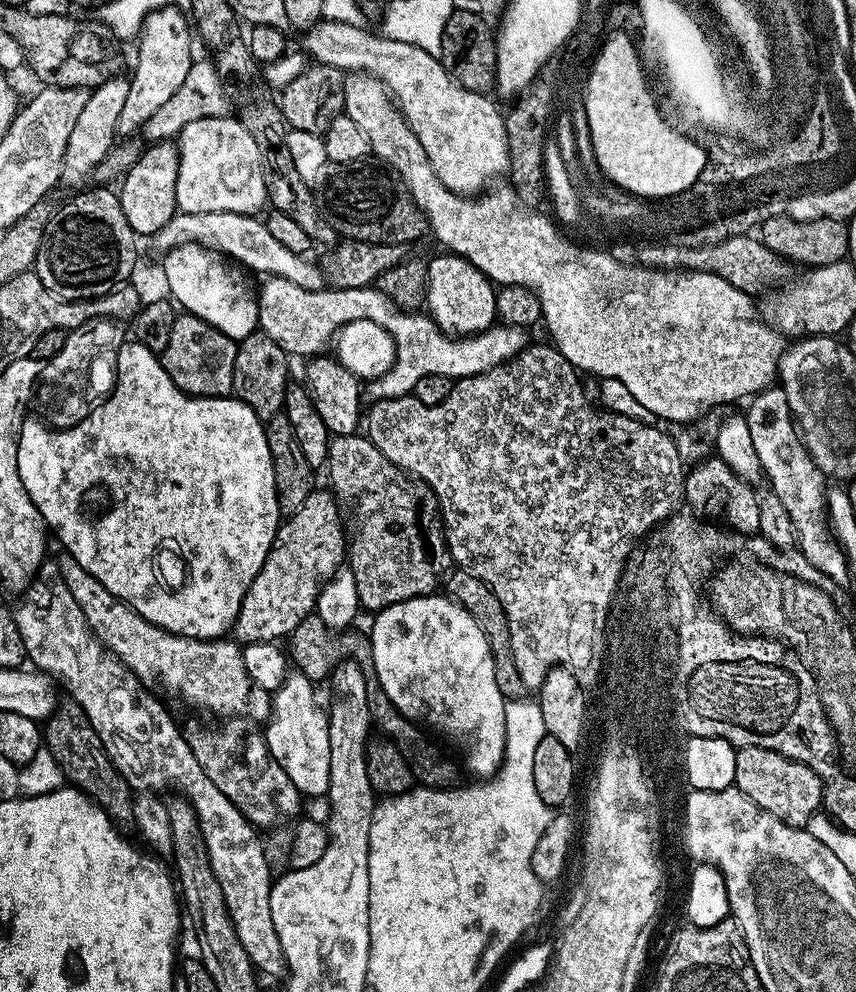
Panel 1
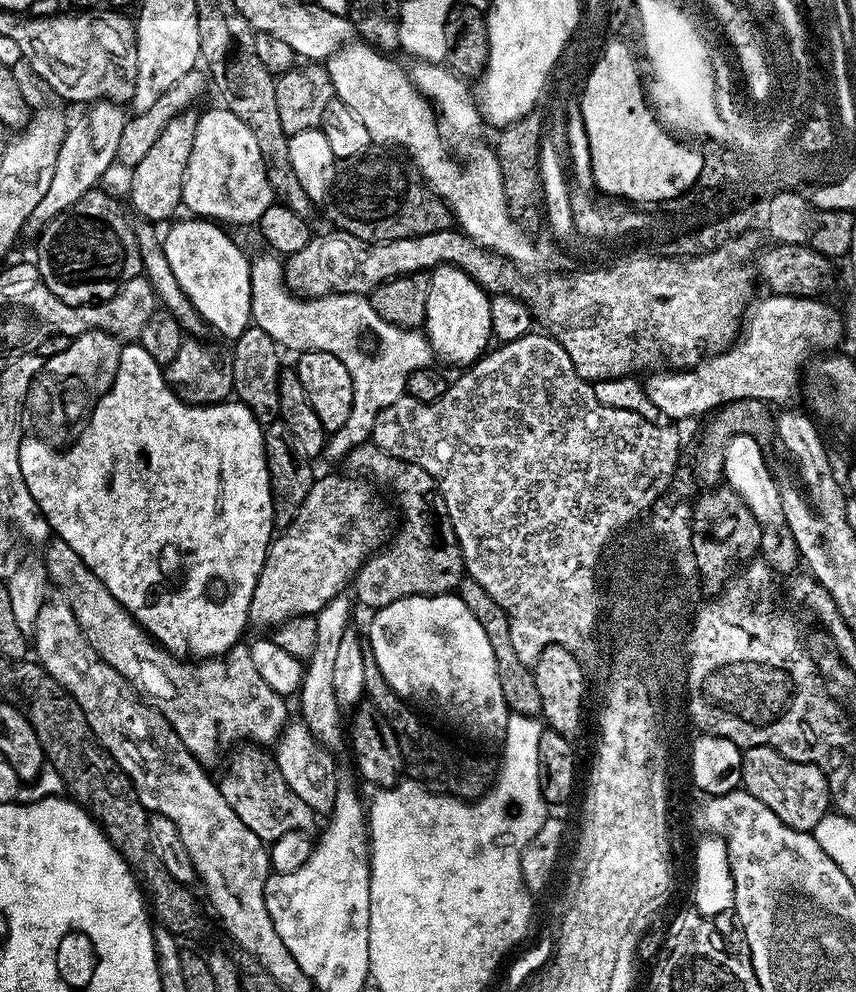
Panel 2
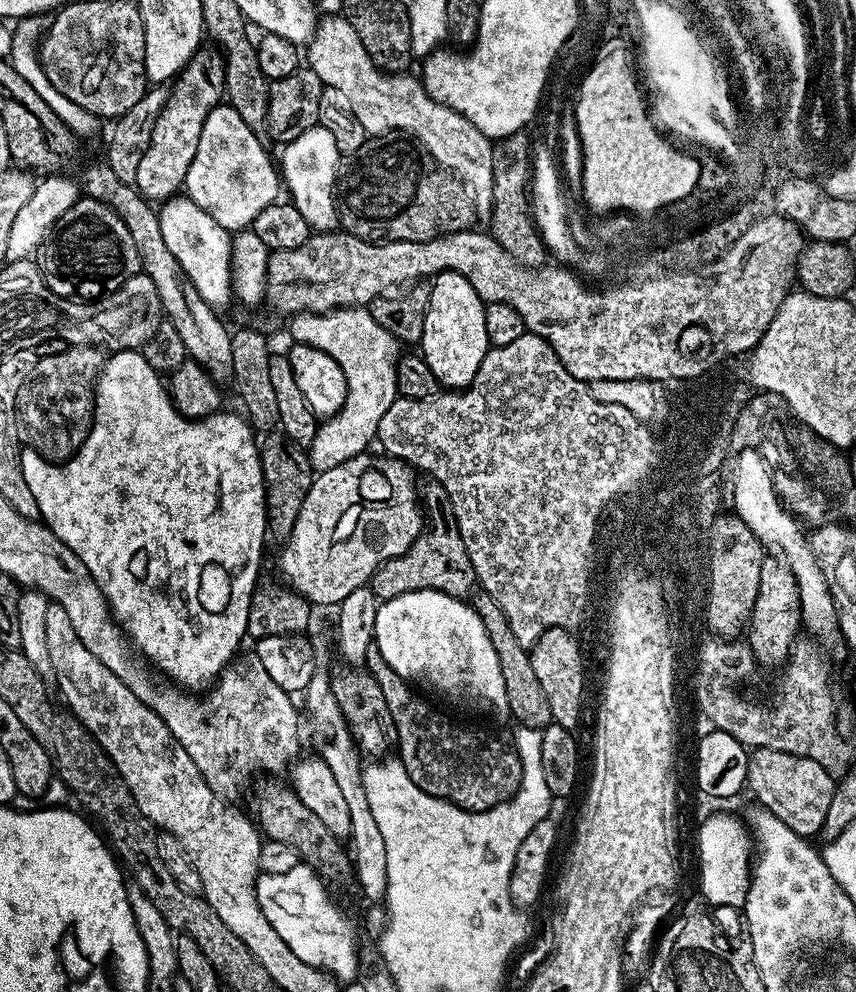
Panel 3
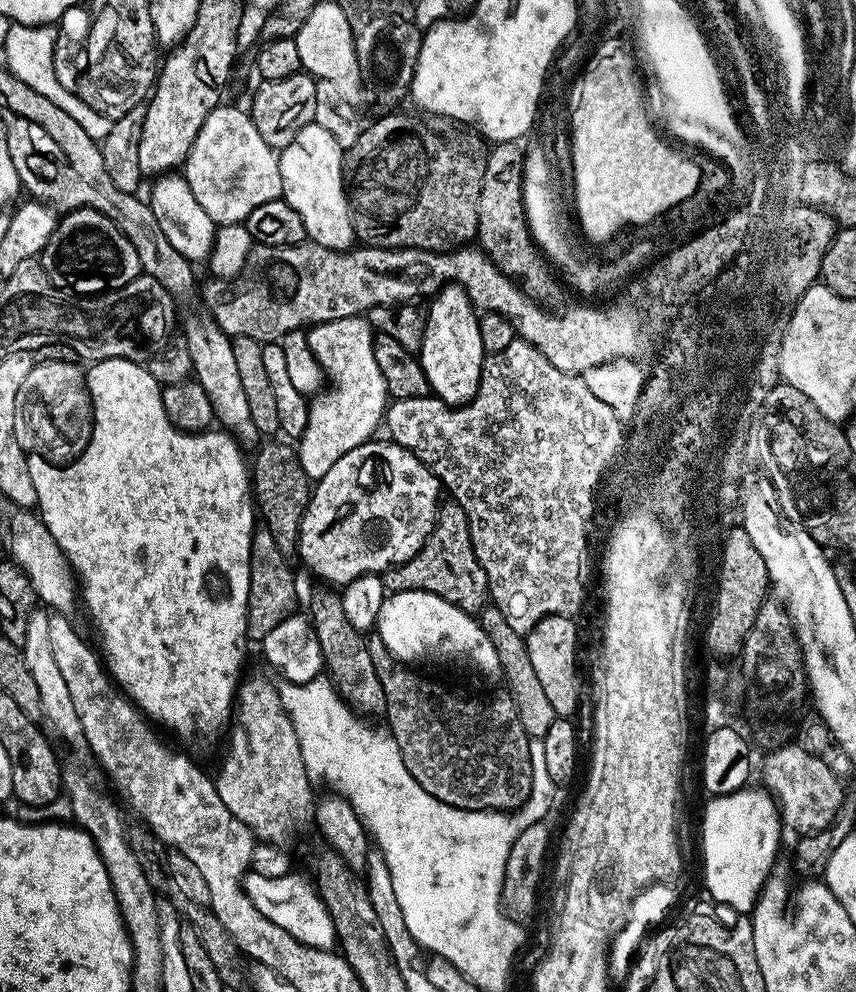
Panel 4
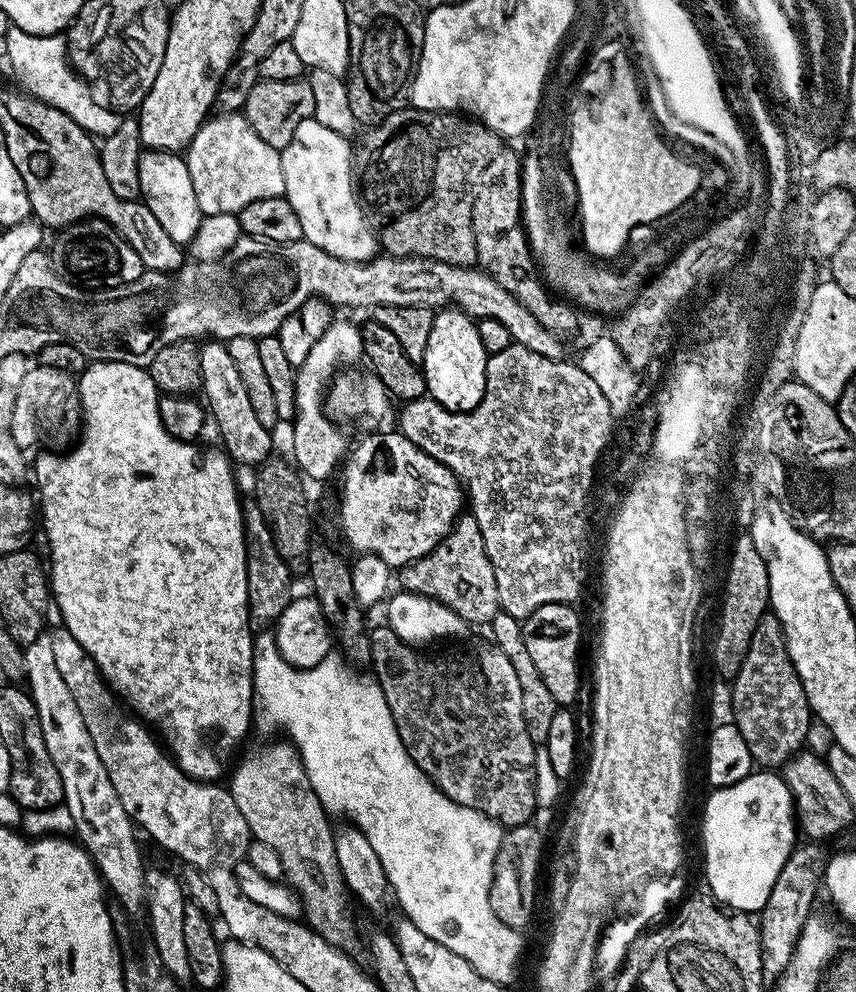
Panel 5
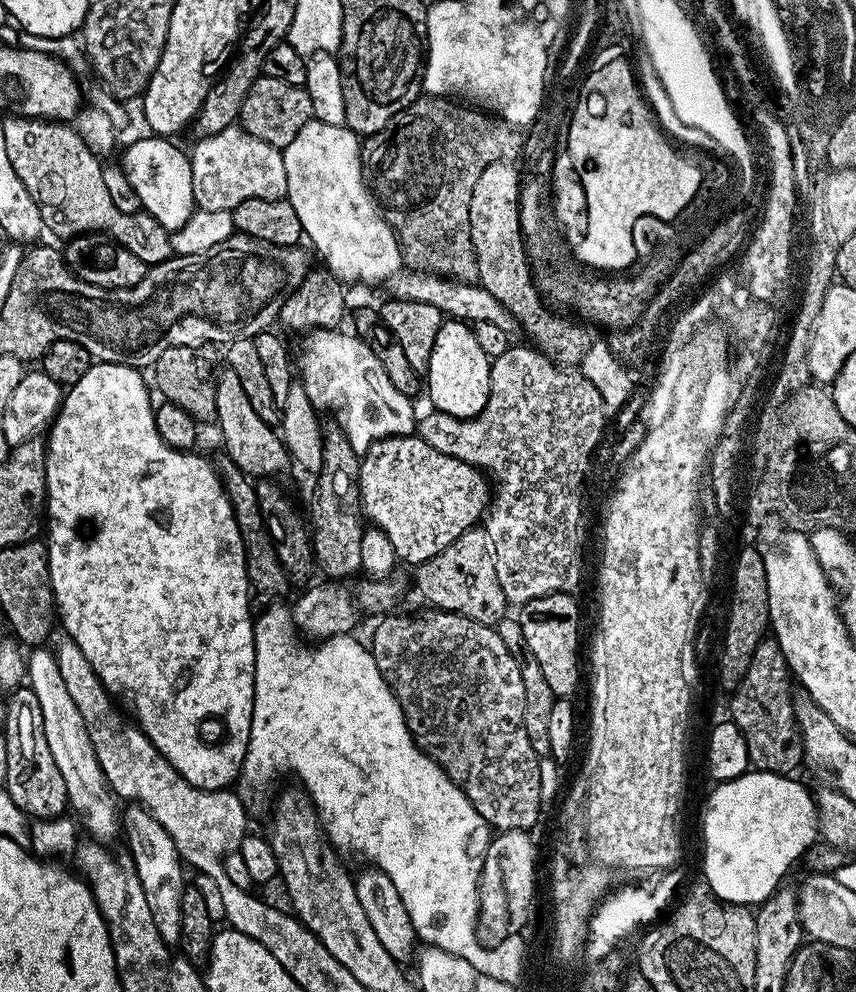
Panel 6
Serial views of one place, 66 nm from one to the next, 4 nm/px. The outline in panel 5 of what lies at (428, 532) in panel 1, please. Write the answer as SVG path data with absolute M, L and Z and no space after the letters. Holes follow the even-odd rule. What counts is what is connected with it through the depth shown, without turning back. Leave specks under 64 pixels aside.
M470 514L457 516L442 542L438 542L430 554L404 565L399 569L398 576L399 587L403 591L438 601L442 606L454 610L465 625L491 625L492 619L501 611L496 571L486 554L482 530L478 530L478 522Z

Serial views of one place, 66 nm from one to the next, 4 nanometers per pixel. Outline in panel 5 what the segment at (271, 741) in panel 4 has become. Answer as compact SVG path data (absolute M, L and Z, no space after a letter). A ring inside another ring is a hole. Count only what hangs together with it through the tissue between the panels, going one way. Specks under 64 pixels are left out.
M280 739L277 744L268 744L265 748L250 753L237 766L236 773L232 776L232 784L230 783L234 806L238 806L242 818L246 818L249 833L255 839L266 842L266 846L271 846L278 853L278 858L282 858L284 880L299 896L302 916L308 927L319 932L322 939L334 947L352 950L356 944L356 924L352 921L353 901L342 878L342 870L338 866L336 832L331 824L333 821L329 813L325 812L320 796L314 794L314 786L310 786L310 778L300 760L300 753L287 739Z

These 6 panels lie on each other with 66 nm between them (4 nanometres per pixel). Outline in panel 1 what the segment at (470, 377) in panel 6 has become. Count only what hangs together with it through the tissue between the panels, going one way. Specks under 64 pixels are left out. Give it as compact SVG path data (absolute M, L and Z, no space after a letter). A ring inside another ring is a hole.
M465 256L431 257L428 260L427 315L445 334L453 338L474 336L497 323L496 288L482 270L478 270Z

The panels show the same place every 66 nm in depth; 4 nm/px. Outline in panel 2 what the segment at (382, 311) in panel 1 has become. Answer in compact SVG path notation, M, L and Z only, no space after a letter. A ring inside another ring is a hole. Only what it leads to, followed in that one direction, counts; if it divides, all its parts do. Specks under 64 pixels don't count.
M266 253L251 261L252 324L270 335L285 351L332 353L346 366L354 388L354 402L346 426L331 433L326 440L327 459L343 461L359 444L369 443L374 422L386 406L394 406L405 395L408 379L414 370L433 363L434 353L427 335L414 328L399 328L378 318L371 299L363 293L343 292L338 295L299 297L284 280L281 259ZM373 332L380 343L380 352L370 356L363 352L360 340L364 333Z

